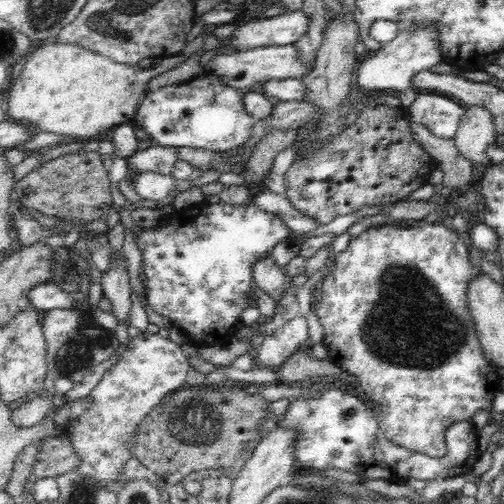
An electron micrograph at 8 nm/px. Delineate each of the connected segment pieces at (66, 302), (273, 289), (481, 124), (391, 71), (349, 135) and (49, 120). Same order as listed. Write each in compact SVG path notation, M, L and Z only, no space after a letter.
M44 283L34 286L26 296L26 303L32 303L36 309L42 312L54 308L72 308L76 297L74 294L65 292L60 283Z
M271 254L254 262L252 278L254 285L266 292L276 304L283 297L289 280L284 269L274 263Z
M470 105L465 107L453 139L458 151L472 164L486 164L490 162L486 157L486 148L494 143L496 133L490 111L482 105Z
M418 26L408 32L398 32L394 40L375 50L374 56L360 63L357 75L360 90L380 92L381 90L413 89L412 78L432 66L444 64L439 42L440 32L437 26Z
M384 105L367 107L341 133L292 163L284 176L285 194L297 211L316 219L320 225L328 224L362 206L405 200L428 182L434 171L433 161L412 138L406 110Z
M59 42L44 44L24 57L24 68L17 78L11 80L4 103L6 116L9 120L18 121L24 125L32 123L38 127L38 132L54 132L54 134L64 135L67 141L90 140L108 128L112 129L117 125L130 123L132 118L135 118L137 108L148 91L148 82L176 68L186 58L185 55L180 54L163 57L156 66L144 68L139 64L132 66L116 63L100 53L94 53L76 44Z

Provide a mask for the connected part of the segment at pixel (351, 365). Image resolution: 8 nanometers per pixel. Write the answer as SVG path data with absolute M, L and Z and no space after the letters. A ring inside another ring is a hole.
M420 220L416 226L408 228L396 228L393 224L384 224L368 228L358 237L352 238L344 251L332 254L331 257L334 263L322 279L320 306L315 309L320 324L323 326L322 343L327 349L328 358L336 362L342 371L358 377L366 396L376 403L376 410L373 410L374 417L384 438L395 446L435 459L446 455L445 435L448 426L456 422L472 422L474 414L479 410L487 410L490 413L493 410L496 394L503 392L499 382L499 370L496 369L496 365L490 364L490 361L484 357L484 350L474 330L474 320L468 311L468 295L466 295L468 282L480 276L482 271L470 261L466 242L456 231L452 232L452 229L443 225L428 224L423 220Z

